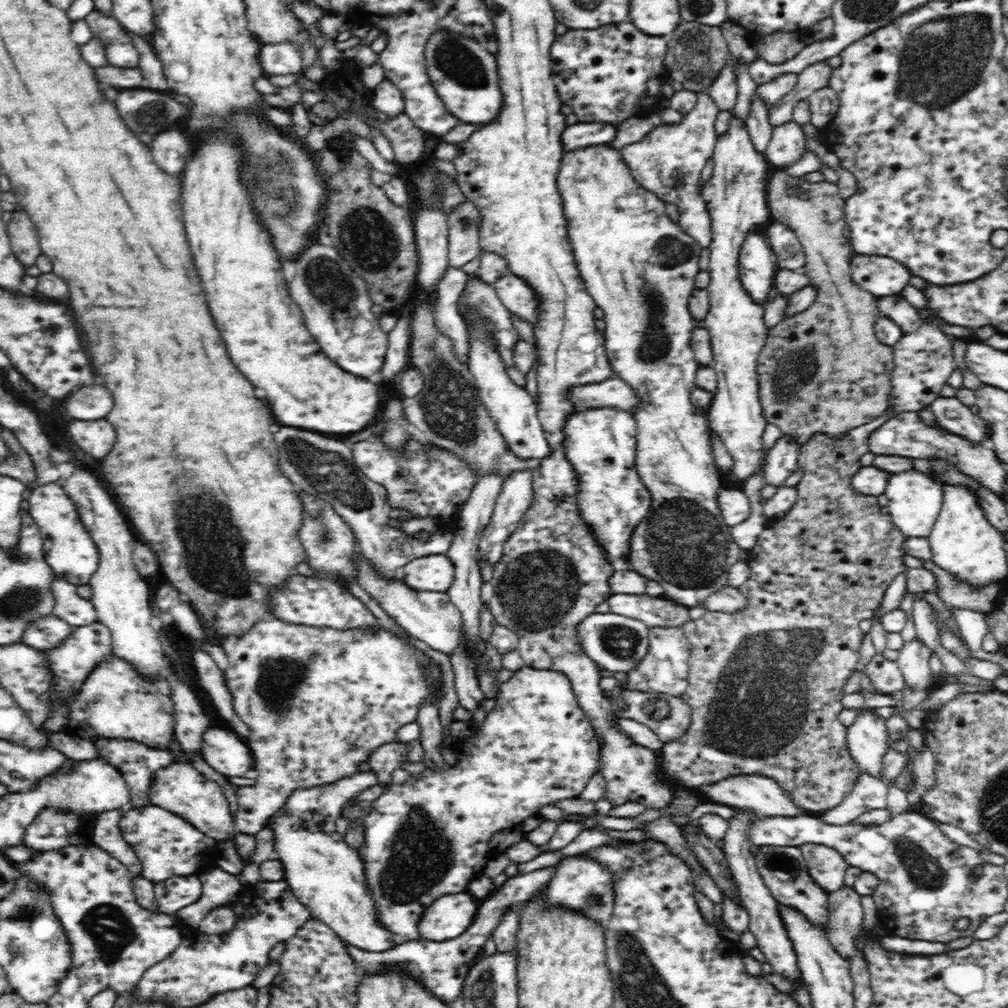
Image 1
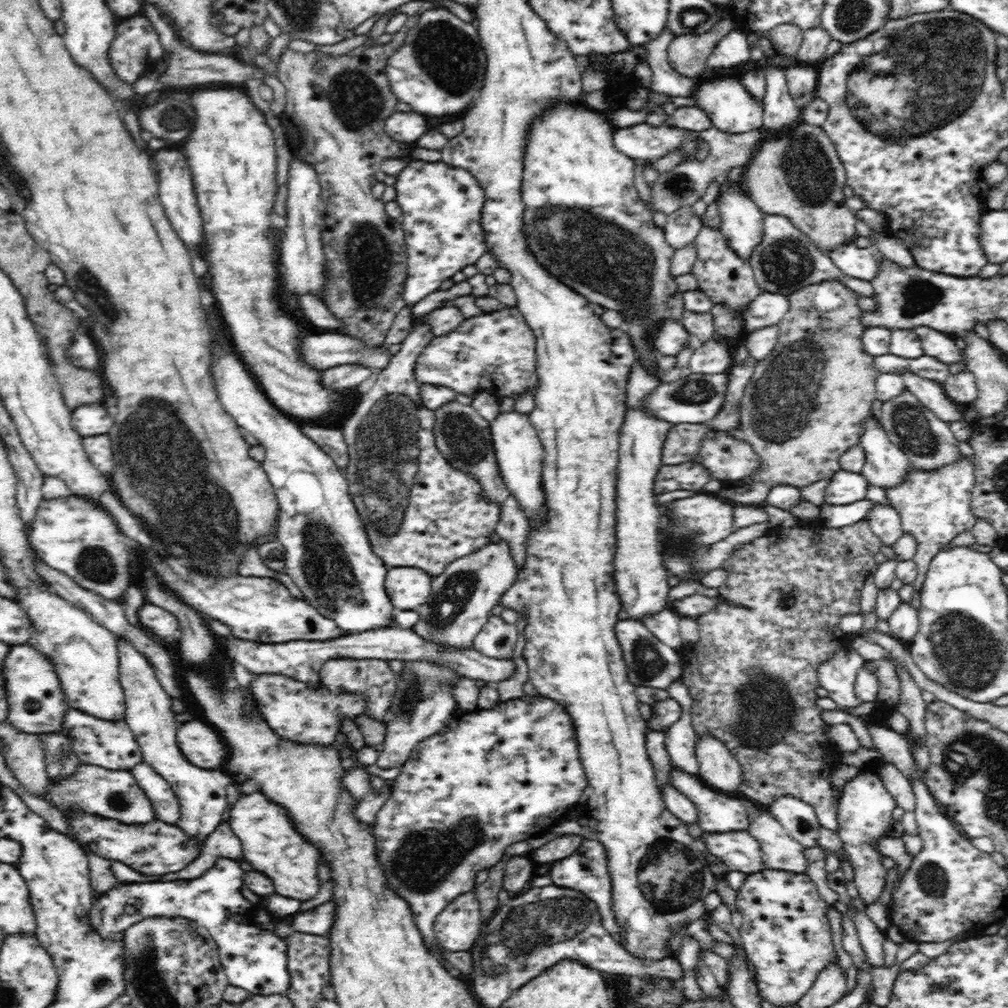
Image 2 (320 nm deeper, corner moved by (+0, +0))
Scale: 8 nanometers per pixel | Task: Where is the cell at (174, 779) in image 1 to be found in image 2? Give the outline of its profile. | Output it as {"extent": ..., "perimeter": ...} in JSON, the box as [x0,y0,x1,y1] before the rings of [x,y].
{"extent":[129,761,180,825],"perimeter":[[[144,761],[134,766],[129,772],[134,775],[140,788],[150,799],[157,820],[172,825],[176,824],[180,818],[180,807],[170,783]]]}

